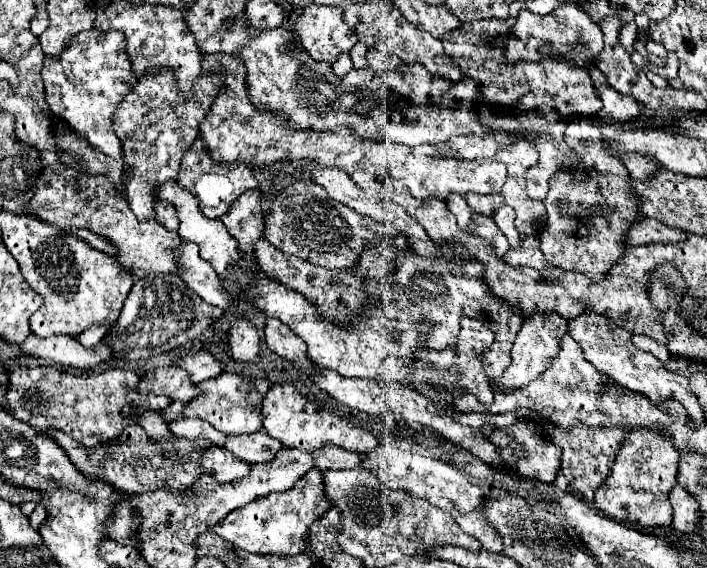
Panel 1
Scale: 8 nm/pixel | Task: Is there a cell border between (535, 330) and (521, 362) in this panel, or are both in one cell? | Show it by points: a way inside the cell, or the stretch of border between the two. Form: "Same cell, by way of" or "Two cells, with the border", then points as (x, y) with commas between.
Same cell, by way of (529, 346)

